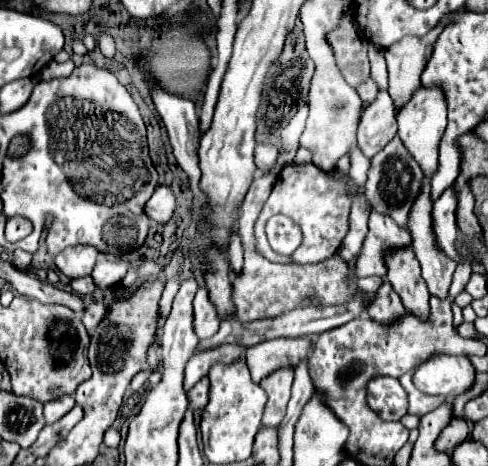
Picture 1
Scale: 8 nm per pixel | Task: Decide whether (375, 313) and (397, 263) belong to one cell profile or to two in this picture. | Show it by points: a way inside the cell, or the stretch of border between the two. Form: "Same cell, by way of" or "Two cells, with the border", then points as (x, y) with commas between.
Two cells, with the border (385, 278), (390, 282), (392, 289), (395, 290), (395, 292), (400, 296), (402, 305), (404, 306), (404, 309), (407, 312)

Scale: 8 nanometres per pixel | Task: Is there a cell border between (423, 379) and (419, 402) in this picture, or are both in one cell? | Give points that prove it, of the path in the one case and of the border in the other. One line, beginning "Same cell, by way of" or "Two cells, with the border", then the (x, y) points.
Two cells, with the border (415, 370), (415, 373), (413, 374), (413, 384), (422, 393), (427, 393), (429, 396), (444, 396), (447, 398)

